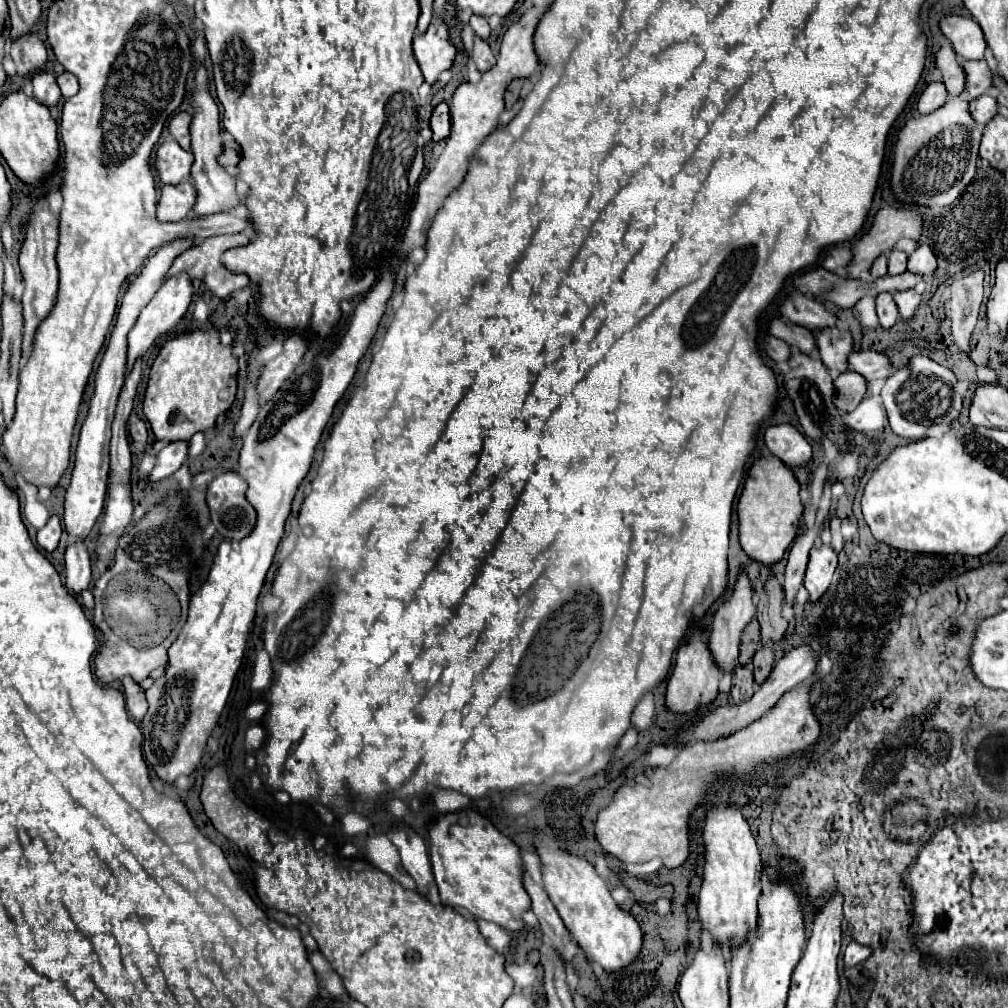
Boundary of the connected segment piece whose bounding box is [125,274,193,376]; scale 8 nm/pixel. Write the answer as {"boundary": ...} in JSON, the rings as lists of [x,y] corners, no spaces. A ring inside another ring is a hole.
{"boundary":[[[187,274],[173,276],[171,280],[167,280],[157,290],[157,294],[151,298],[151,302],[141,310],[135,326],[131,328],[131,332],[127,336],[127,370],[125,370],[125,376],[131,372],[137,358],[145,356],[147,350],[157,342],[157,338],[167,334],[171,328],[175,328],[175,324],[183,318],[183,314],[187,312],[187,306],[191,304],[191,292],[193,292],[193,288],[191,288],[191,282],[189,282]]]}

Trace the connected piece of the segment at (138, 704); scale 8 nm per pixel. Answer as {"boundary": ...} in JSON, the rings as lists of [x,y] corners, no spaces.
{"boundary":[[[125,676],[121,680],[123,694],[125,694],[125,706],[127,712],[133,716],[135,722],[141,722],[143,716],[147,714],[147,700],[145,700],[145,690],[135,682],[131,676]]]}

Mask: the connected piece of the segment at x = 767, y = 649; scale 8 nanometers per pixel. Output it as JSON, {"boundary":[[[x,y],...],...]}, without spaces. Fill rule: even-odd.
{"boundary":[[[761,646],[759,652],[755,652],[753,656],[753,666],[755,666],[755,682],[757,684],[763,684],[771,670],[773,670],[773,664],[775,664],[775,658],[773,658],[773,648],[771,646]]]}

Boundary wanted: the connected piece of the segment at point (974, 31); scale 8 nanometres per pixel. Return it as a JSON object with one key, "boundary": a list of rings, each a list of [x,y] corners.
{"boundary":[[[945,16],[941,22],[941,32],[951,40],[955,52],[965,60],[981,60],[985,56],[985,38],[979,24],[973,18]]]}

